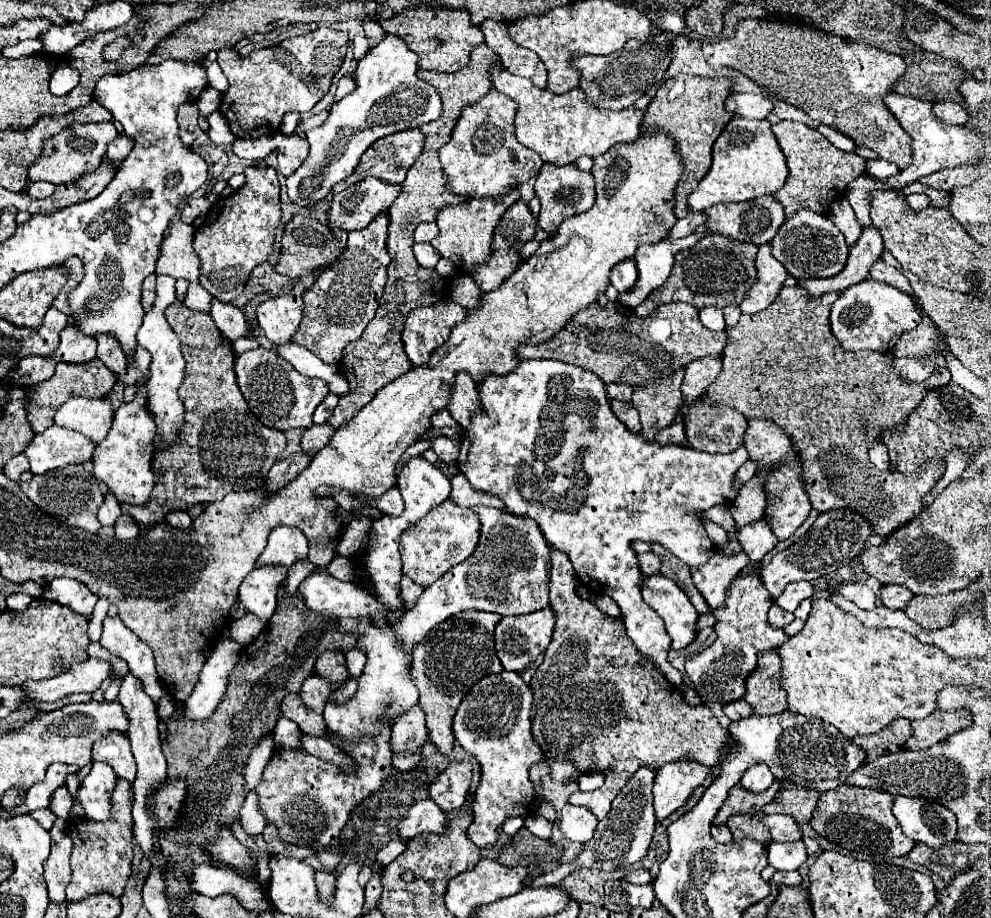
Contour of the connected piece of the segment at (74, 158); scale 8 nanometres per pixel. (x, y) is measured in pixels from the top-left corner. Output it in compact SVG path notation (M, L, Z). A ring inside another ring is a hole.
M111 121L103 123L73 123L61 133L49 137L43 143L43 151L39 155L39 161L33 161L29 165L29 181L49 181L53 185L61 185L67 181L73 181L75 177L95 169L103 155L107 153L107 145L117 137L117 129Z

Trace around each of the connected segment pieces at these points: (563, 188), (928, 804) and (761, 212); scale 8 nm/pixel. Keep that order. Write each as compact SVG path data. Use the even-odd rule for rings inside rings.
M543 163L537 181L535 181L535 193L541 199L541 213L539 213L539 227L545 229L547 233L555 235L557 227L561 225L563 219L583 213L593 207L595 203L595 181L591 171L581 171L575 165L565 165L557 167L551 163Z
M895 797L893 815L897 817L907 837L933 849L939 849L941 845L955 841L957 837L955 815L935 801Z
M773 195L755 197L755 199L749 199L743 203L719 203L719 205L713 205L711 209L707 209L705 213L707 213L705 227L709 231L721 233L721 235L725 235L729 239L737 239L737 241L751 241L755 245L769 243L785 221L783 205Z

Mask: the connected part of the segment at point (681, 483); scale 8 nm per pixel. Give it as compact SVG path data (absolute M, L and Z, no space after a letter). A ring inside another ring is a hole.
M527 359L527 361L521 361L517 365L517 369L513 369L511 373L507 375L489 375L485 377L479 385L475 381L475 387L477 387L477 393L479 393L479 401L481 401L481 409L483 409L483 415L481 411L479 413L473 413L471 415L471 425L464 430L464 435L461 439L460 453L457 460L459 469L471 481L471 485L479 491L487 491L491 495L497 495L505 505L507 505L507 511L509 513L515 513L515 515L525 515L525 517L531 517L539 523L545 539L555 545L557 549L561 549L569 561L573 563L573 569L575 573L581 577L579 581L583 585L587 585L587 589L591 589L591 593L595 595L609 595L621 609L621 615L623 615L623 621L625 621L625 629L629 633L629 637L633 639L635 647L639 649L639 653L643 653L645 657L653 659L657 669L673 683L673 685L681 685L683 683L683 675L671 667L671 663L667 661L667 653L669 653L669 645L671 645L671 637L667 635L665 627L663 627L663 621L661 617L641 599L641 583L643 583L643 575L639 571L639 561L637 561L637 553L633 551L633 541L651 541L651 543L659 543L663 545L665 549L669 549L675 557L679 557L683 563L687 563L689 567L695 567L695 565L703 565L709 555L715 551L713 543L709 541L697 513L699 511L705 511L705 509L711 509L715 505L723 505L723 503L733 503L739 495L739 489L741 489L741 483L737 481L737 469L749 459L747 455L747 449L741 445L737 451L733 453L727 453L727 455L709 455L709 453L703 453L703 451L697 451L697 449L691 449L691 447L681 447L681 445L659 445L657 441L645 441L645 437L641 435L633 435L617 417L615 413L611 411L611 401L607 397L607 391L605 391L605 383L591 371L583 369L583 367L577 367L577 365L569 365L569 363L563 363L563 361L555 361L555 359Z

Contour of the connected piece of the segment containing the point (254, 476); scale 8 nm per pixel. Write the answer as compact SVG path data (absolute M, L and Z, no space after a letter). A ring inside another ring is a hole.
M181 301L167 307L165 317L181 339L181 351L187 361L185 379L179 385L179 397L185 405L185 425L177 441L153 457L153 467L159 477L149 501L145 505L121 503L121 511L127 515L129 509L147 507L151 503L187 511L193 503L213 503L233 491L257 489L269 465L281 457L287 443L281 431L265 427L249 411L235 381L231 341L219 333L213 319L207 313L187 309Z

